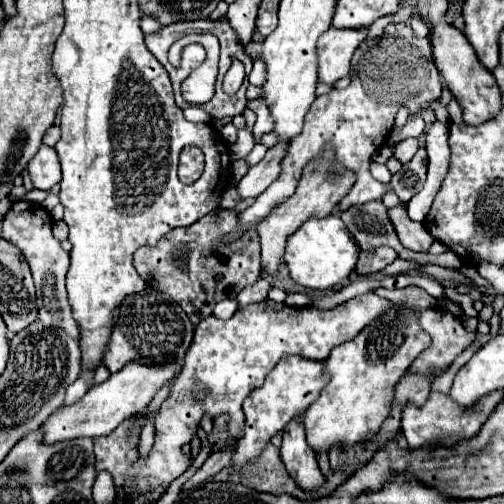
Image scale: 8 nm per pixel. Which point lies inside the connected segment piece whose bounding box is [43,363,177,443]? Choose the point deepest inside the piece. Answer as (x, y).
(128, 392)

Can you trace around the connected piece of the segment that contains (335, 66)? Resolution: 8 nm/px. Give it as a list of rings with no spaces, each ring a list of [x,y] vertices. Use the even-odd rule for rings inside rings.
[[[329,27],[323,37],[319,37],[319,79],[333,85],[337,79],[347,77],[351,69],[351,57],[359,43],[367,37],[369,29],[335,29]]]

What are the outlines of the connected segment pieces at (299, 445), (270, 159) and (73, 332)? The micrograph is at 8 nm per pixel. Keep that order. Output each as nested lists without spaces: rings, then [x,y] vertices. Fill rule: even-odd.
[[[297,417],[297,421],[291,421],[283,429],[281,459],[289,475],[301,485],[301,489],[317,491],[323,485],[323,475],[319,471],[317,457],[313,449],[305,445],[305,429],[301,429],[301,417]]]
[[[285,141],[285,145],[275,145],[273,149],[267,151],[267,155],[261,163],[257,163],[255,167],[249,169],[249,173],[237,185],[237,191],[243,199],[259,197],[271,185],[271,181],[275,181],[279,177],[281,161],[285,159],[287,149],[289,149],[289,141]]]
[[[41,207],[41,217],[5,217],[3,219],[3,239],[21,249],[27,263],[31,265],[31,273],[37,287],[37,307],[39,319],[47,327],[61,327],[73,339],[79,339],[79,327],[71,315],[71,305],[67,301],[65,275],[69,269],[69,253],[63,251],[59,241],[53,237],[53,217]]]

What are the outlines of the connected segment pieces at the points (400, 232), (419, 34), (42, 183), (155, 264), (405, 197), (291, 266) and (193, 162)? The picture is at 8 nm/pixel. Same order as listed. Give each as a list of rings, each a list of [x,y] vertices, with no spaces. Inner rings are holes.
[[[397,205],[389,209],[389,219],[393,221],[393,227],[397,229],[397,237],[403,243],[403,247],[411,251],[429,251],[431,243],[435,241],[429,237],[429,231],[423,223],[415,223],[405,213],[405,205]]]
[[[419,17],[411,18],[409,26],[417,38],[425,38],[430,34],[428,24]]]
[[[41,145],[39,155],[35,155],[29,161],[27,171],[31,175],[35,189],[43,189],[43,191],[51,189],[53,185],[57,185],[61,181],[61,165],[59,165],[57,151],[53,147]]]
[[[229,209],[207,213],[191,227],[173,229],[157,245],[141,247],[133,257],[135,269],[147,285],[171,295],[181,305],[181,309],[185,309],[191,323],[199,325],[201,319],[213,315],[213,309],[219,301],[235,299],[241,289],[253,285],[261,277],[261,249],[257,241],[257,229],[249,229],[241,241],[213,245],[217,237],[233,233],[233,229],[237,229],[237,213]]]
[[[419,149],[415,157],[401,167],[399,173],[393,175],[391,185],[401,199],[401,203],[407,203],[415,193],[421,191],[421,185],[425,183],[425,173],[427,173],[427,151]]]
[[[329,215],[325,219],[305,221],[289,239],[285,247],[285,263],[289,275],[295,283],[311,289],[329,289],[339,281],[345,281],[357,263],[357,243],[345,229],[339,215]]]
[[[184,147],[180,153],[178,177],[184,184],[192,184],[203,173],[203,153],[197,147]]]

